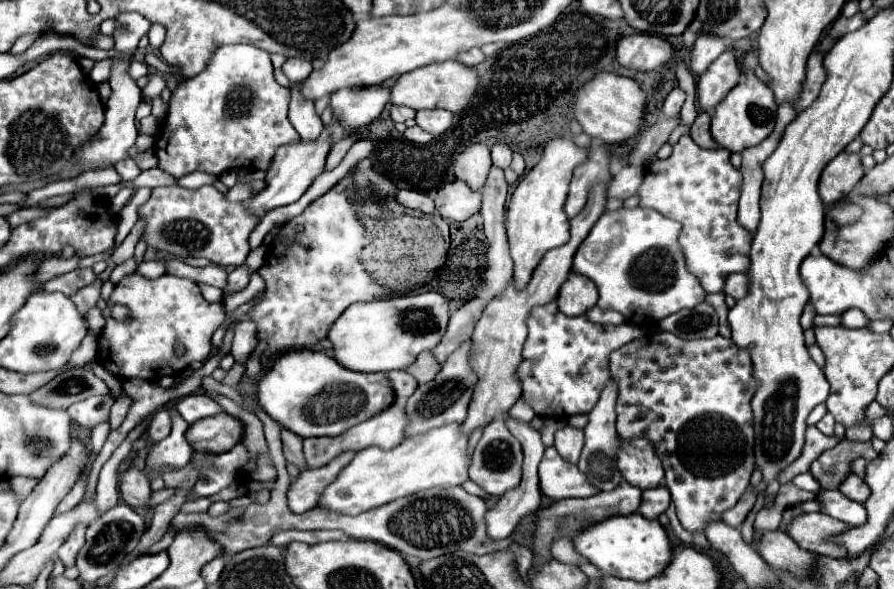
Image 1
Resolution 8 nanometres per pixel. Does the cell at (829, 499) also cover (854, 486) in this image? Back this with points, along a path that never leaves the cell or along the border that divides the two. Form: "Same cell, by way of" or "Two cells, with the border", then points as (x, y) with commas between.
Two cells, with the border (838, 489), (839, 492), (841, 492), (841, 494), (844, 494), (847, 498), (850, 498), (855, 502), (863, 503)

